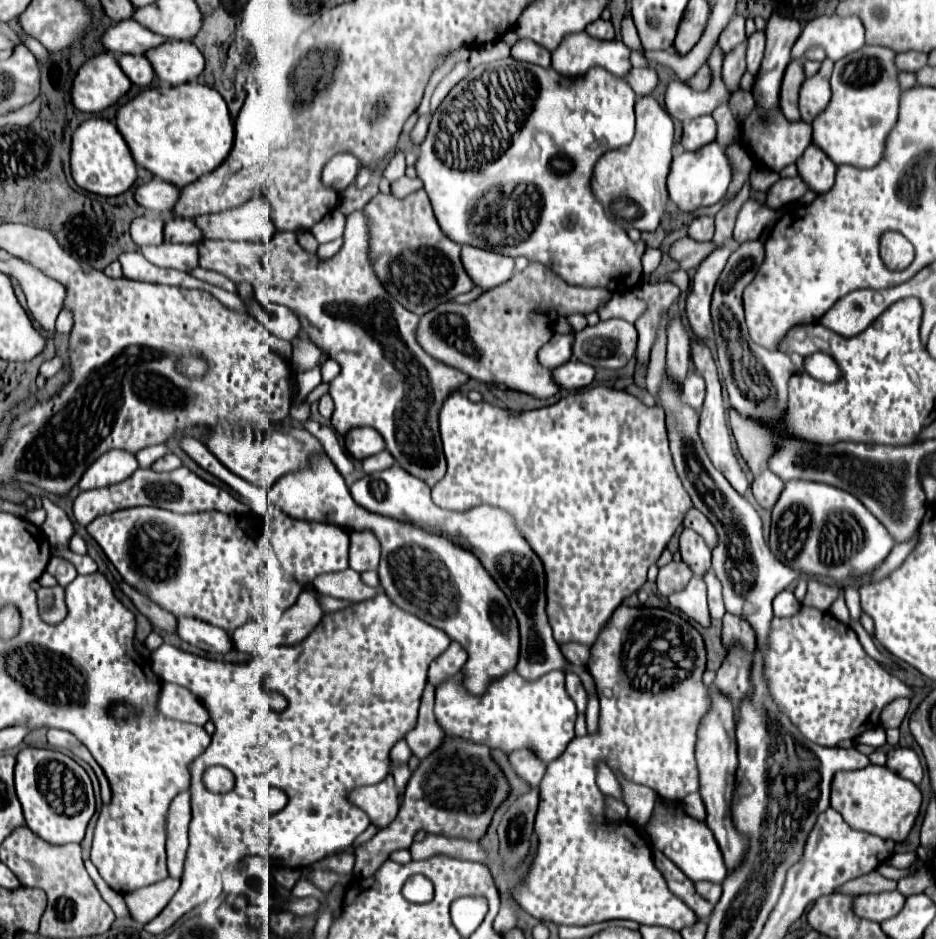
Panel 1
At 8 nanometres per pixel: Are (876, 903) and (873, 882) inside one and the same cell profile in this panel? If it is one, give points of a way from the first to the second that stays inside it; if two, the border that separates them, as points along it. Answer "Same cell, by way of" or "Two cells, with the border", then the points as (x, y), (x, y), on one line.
Two cells, with the border (854, 897), (878, 894), (879, 892), (883, 893), (886, 891), (895, 891), (897, 889)

